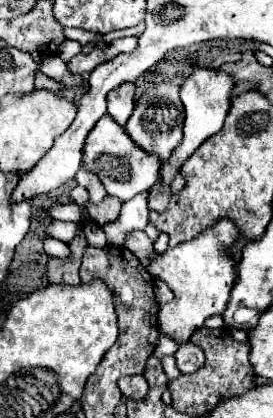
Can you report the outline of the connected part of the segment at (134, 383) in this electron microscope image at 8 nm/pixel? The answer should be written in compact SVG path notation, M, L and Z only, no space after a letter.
M144 375L124 377L124 379L120 379L118 385L122 389L122 395L126 395L128 399L140 401L140 399L144 399L144 395L148 395L148 381L144 379Z

